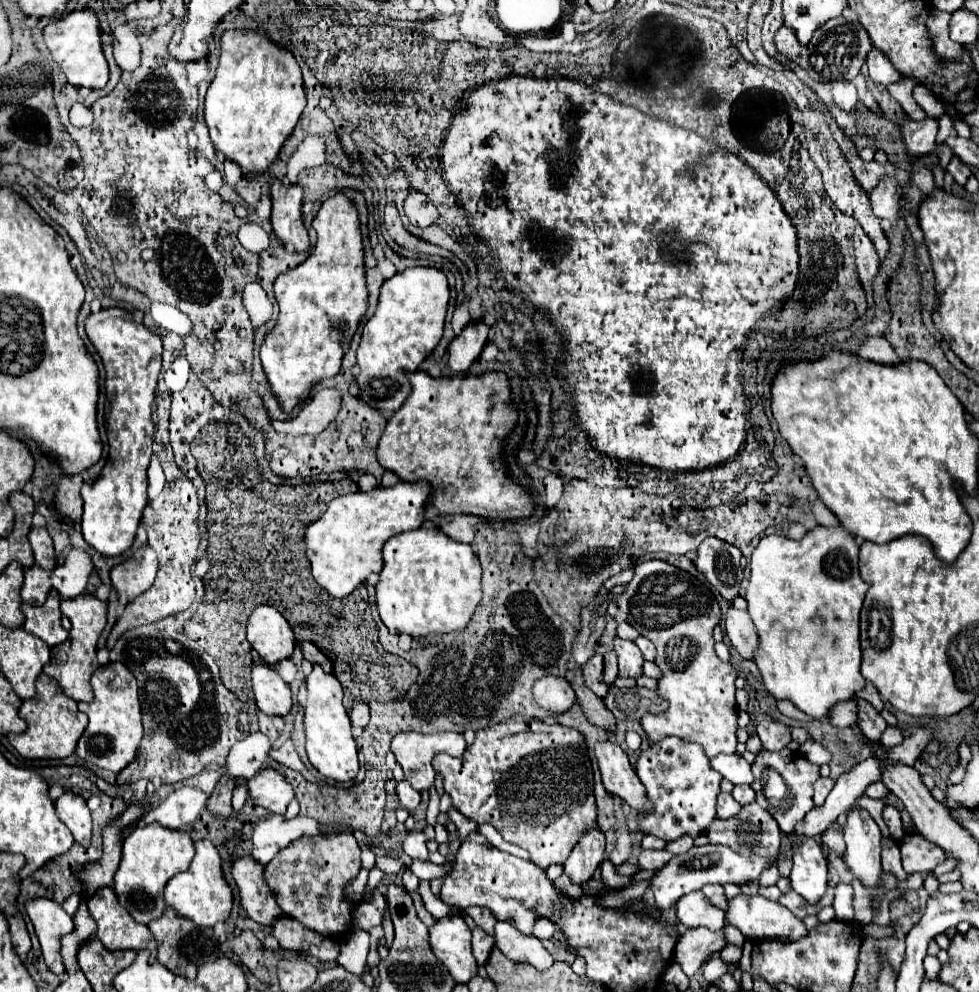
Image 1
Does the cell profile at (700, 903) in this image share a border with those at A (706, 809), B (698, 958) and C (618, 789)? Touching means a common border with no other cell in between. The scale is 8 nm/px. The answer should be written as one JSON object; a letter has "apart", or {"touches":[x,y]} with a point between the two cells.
{"A":"apart","B":{"touches":[702,926]},"C":"apart"}

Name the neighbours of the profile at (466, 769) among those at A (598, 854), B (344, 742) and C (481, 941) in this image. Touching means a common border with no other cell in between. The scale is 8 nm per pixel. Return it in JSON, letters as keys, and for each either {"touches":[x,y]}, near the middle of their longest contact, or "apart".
{"A":{"touches":[576,842]},"B":"apart","C":"apart"}

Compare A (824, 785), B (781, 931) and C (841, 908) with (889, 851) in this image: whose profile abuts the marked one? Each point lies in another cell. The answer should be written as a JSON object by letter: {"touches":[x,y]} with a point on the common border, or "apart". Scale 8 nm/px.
{"A":"apart","B":"apart","C":"apart"}

